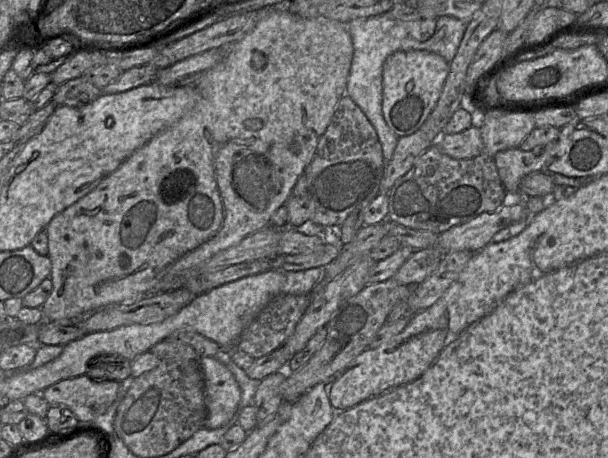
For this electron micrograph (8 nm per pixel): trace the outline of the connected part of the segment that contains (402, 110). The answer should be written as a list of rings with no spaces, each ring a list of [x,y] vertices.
[[[421,50],[397,51],[387,57],[382,71],[382,112],[397,137],[417,132],[435,108],[450,64],[440,55]]]

